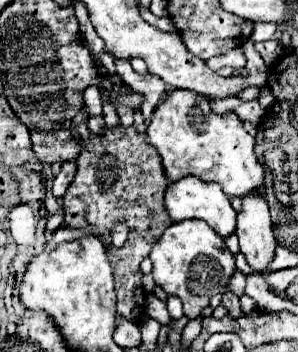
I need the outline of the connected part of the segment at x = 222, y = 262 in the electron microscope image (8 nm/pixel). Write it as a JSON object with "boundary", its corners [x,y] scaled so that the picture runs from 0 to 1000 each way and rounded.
{"boundary":[[[611,625],[564,642],[550,665],[530,676],[530,688],[510,699],[503,739],[517,750],[517,801],[557,835],[584,835],[611,852],[617,892],[631,903],[671,898],[678,875],[698,869],[705,847],[758,818],[785,773],[779,716],[758,705],[758,688],[685,625]]]}

